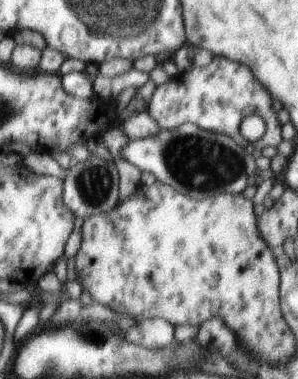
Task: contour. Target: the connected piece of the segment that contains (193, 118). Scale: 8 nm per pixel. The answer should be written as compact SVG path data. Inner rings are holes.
M217 56L211 66L193 68L191 72L174 77L169 84L159 85L153 100L148 104L148 110L163 129L175 130L185 124L195 123L210 131L228 134L239 146L250 150L277 146L281 142L281 126L271 108L269 92L253 78L247 66L231 62L229 58ZM249 114L259 114L267 122L265 136L251 144L239 134L239 122Z

